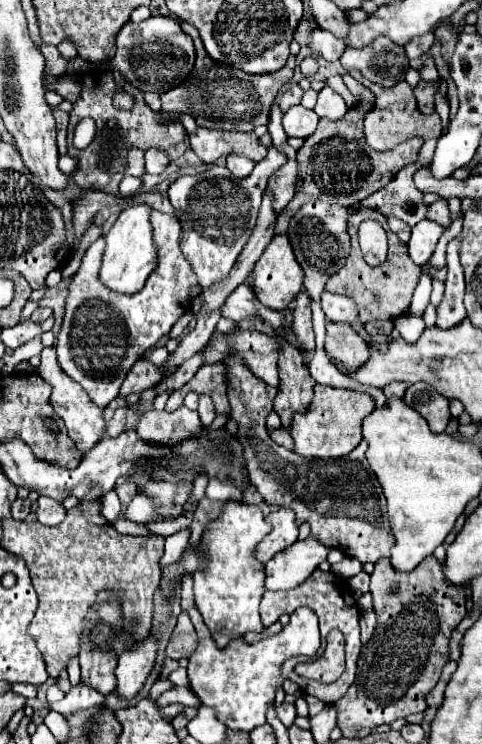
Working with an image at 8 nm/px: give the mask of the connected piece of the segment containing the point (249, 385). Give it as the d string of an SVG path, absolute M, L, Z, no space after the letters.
M227 357L223 361L227 367L227 397L231 405L231 419L239 425L237 439L243 445L245 453L245 465L251 477L251 483L263 497L267 505L275 507L289 507L295 513L297 525L309 523L311 525L311 537L321 541L325 547L335 547L347 555L355 557L359 561L379 561L381 557L389 557L391 547L393 547L393 533L387 525L385 517L385 497L381 493L381 485L377 485L377 479L373 477L373 471L367 465L365 459L365 449L367 443L361 441L349 455L337 457L337 459L317 459L317 457L303 457L293 451L287 451L285 447L277 445L275 441L269 439L269 433L265 429L265 419L273 411L273 399L277 395L277 387L271 387L263 383L259 377L255 377L249 367L239 359L239 357Z

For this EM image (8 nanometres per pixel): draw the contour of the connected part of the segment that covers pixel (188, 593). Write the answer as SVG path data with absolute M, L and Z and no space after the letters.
M186 575L182 583L181 609L189 611L191 607L195 607L195 601L193 601L193 576Z

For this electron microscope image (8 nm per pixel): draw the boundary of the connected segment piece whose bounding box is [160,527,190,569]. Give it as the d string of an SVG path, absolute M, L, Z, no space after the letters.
M184 528L165 538L164 555L160 560L162 569L179 560L181 553L188 544L190 528Z

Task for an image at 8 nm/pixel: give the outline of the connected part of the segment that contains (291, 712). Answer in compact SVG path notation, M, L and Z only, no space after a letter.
M281 703L281 705L277 705L275 711L277 711L277 717L281 719L281 723L283 723L285 727L291 727L291 725L293 725L293 721L295 721L295 717L297 717L293 703Z

